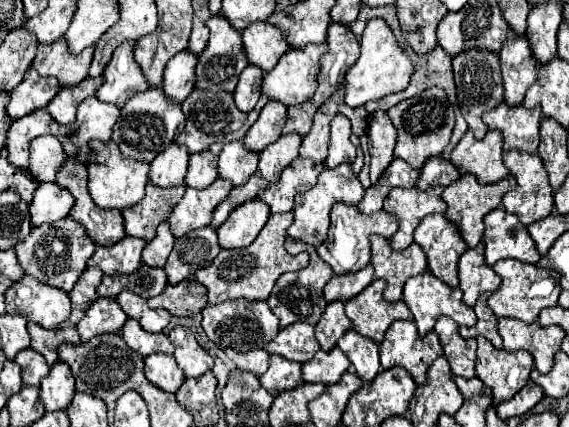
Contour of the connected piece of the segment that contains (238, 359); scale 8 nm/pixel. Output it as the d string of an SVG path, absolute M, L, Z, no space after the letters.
M255 349L249 353L237 353L237 351L229 351L229 359L237 365L237 369L243 371L251 371L257 377L265 373L265 369L269 367L269 353L263 349Z

